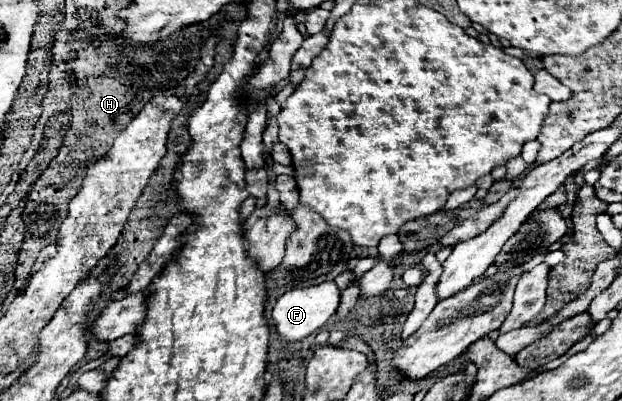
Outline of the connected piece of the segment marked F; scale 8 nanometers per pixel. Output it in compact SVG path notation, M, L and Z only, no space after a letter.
M323 282L319 286L285 292L281 298L277 298L271 318L275 322L279 336L285 342L297 342L297 340L303 340L309 334L321 330L325 326L325 322L335 314L337 306L339 306L339 290L337 290L335 282Z

